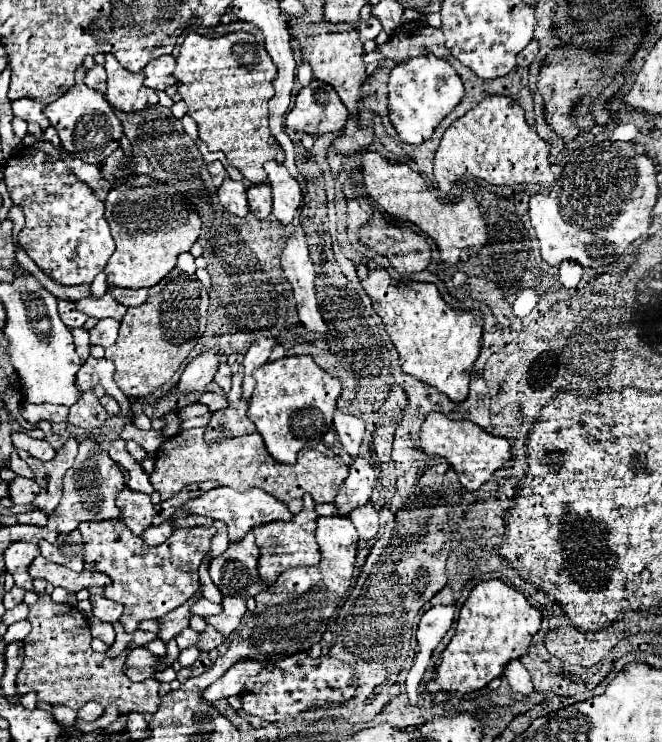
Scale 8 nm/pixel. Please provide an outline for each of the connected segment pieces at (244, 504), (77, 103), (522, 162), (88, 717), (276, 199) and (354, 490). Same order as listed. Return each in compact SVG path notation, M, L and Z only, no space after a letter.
M227 486L213 488L207 494L187 502L185 508L191 514L201 514L201 516L209 516L213 520L223 520L229 528L229 538L231 540L243 538L247 534L247 530L251 530L257 524L267 524L267 522L275 522L275 520L291 520L293 518L293 514L287 510L287 506L283 506L283 502L279 502L277 498L269 496L267 492L263 492L259 488L251 488L251 490L245 490L245 492L237 492L237 490L231 490Z
M85 70L75 72L75 86L67 90L67 94L61 94L55 102L45 106L45 116L49 118L51 126L57 128L61 146L81 158L83 162L89 164L101 164L103 158L107 158L117 146L123 136L121 122L117 120L111 104L105 100L105 96L97 90L91 90L85 86Z
M487 96L445 130L435 152L433 174L443 192L449 192L455 180L471 176L501 186L529 182L549 186L555 180L549 164L549 142L529 128L523 108L509 96Z
M87 702L77 714L77 720L85 720L85 722L93 722L93 720L97 720L101 714L103 714L105 710L97 704L97 702Z
M267 162L265 164L267 182L273 188L273 214L279 222L289 224L300 217L301 208L301 186L297 180L289 176L283 164Z
M355 456L349 466L349 476L343 480L343 486L335 498L335 504L339 508L337 514L347 516L353 508L367 504L373 492L373 480L375 472L371 464L367 464L363 456Z

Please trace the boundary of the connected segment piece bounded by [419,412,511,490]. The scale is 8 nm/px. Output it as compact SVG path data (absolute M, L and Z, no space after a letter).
M439 412L427 414L427 418L419 430L419 442L421 442L421 450L425 454L437 454L437 456L447 458L447 462L457 472L459 482L467 490L477 490L481 484L485 484L491 478L491 474L497 468L505 466L505 462L511 456L511 444L507 442L507 438L493 436L487 430L483 430L481 426L475 426L473 422L452 420Z

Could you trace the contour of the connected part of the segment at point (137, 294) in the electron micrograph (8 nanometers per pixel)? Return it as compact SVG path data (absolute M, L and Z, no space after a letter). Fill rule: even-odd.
M111 286L107 290L117 302L121 302L123 306L131 308L131 306L139 306L147 300L147 290L127 290L127 288L115 288Z

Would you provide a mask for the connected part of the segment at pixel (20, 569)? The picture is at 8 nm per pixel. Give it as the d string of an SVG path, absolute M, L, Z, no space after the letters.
M11 542L11 548L3 552L7 572L13 574L15 584L23 590L33 588L33 578L27 574L27 566L35 556L39 556L39 546L31 542Z

